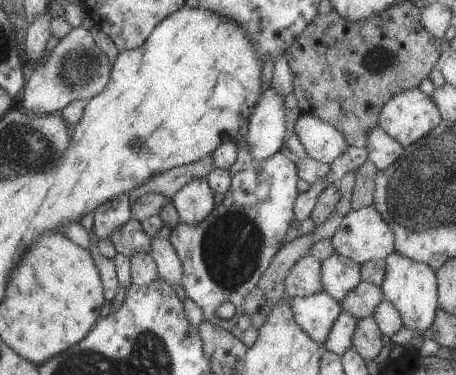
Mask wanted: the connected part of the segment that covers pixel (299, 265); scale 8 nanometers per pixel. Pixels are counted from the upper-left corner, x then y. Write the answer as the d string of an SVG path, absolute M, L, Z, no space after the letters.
M306 254L298 259L283 279L284 291L290 298L304 298L322 292L320 276L321 262Z

